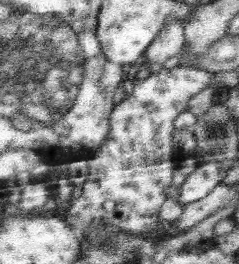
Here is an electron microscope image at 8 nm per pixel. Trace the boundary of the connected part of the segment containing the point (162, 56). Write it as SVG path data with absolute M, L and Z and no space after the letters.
M174 21L170 23L162 35L155 41L152 47L145 52L149 62L154 64L166 64L170 58L178 56L187 46L186 21Z

